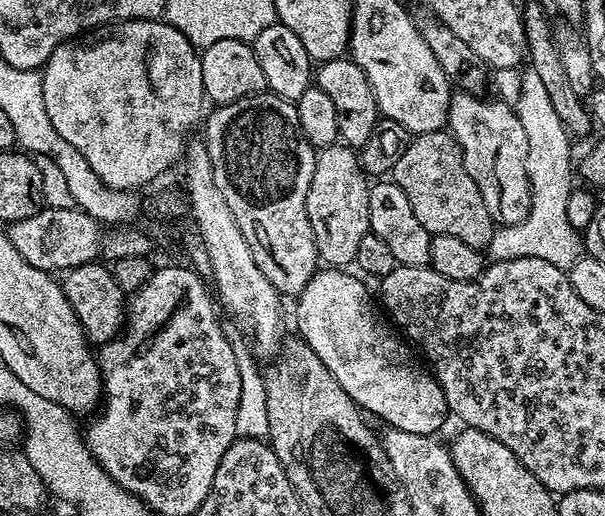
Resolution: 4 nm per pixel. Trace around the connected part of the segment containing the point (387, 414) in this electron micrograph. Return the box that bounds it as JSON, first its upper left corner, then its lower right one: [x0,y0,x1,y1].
[296,266,448,436]

